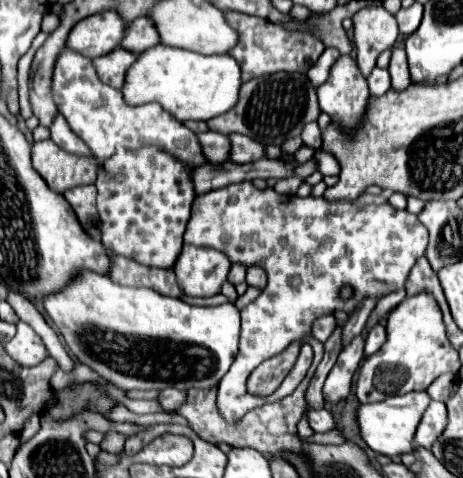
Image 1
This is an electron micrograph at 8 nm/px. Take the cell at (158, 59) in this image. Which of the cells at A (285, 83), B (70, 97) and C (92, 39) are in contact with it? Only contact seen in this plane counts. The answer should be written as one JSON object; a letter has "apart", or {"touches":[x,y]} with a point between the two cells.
{"A":{"touches":[231,108]},"B":{"touches":[148,103]},"C":"apart"}

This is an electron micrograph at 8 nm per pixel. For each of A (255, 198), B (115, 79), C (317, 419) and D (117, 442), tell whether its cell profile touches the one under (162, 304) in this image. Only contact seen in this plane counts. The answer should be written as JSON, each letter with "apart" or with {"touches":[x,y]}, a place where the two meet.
{"A":{"touches":[237,350]},"B":"apart","C":"apart","D":"apart"}

